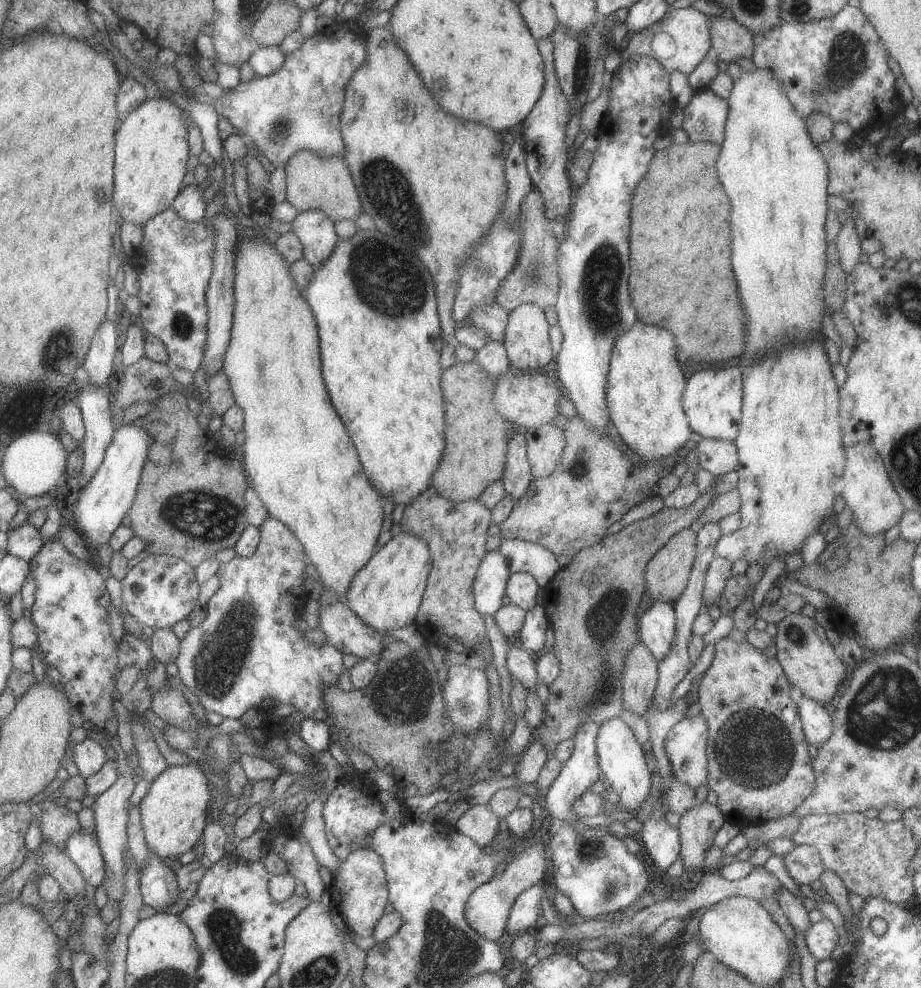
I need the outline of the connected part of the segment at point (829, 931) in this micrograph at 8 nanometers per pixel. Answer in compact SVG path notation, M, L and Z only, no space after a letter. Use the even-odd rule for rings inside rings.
M820 919L811 923L804 934L804 941L809 954L813 956L816 962L821 962L831 956L831 951L835 942L837 942L837 932L833 923L829 919Z

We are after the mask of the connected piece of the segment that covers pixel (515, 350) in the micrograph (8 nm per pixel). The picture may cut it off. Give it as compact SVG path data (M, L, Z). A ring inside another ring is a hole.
M532 304L517 305L509 312L502 343L510 366L523 372L553 366L555 356L552 353L548 337L549 329L550 324L546 321L543 311L538 306Z

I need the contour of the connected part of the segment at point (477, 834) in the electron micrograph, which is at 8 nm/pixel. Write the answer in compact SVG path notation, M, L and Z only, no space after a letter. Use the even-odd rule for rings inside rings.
M487 804L471 805L454 823L455 830L469 837L480 849L489 846L497 832L499 819Z

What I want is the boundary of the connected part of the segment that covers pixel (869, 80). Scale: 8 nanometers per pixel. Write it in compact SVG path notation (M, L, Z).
M845 5L835 16L809 23L785 23L766 33L753 35L752 62L757 69L771 71L795 114L805 120L810 114L824 114L835 123L847 123L854 134L862 135L891 122L901 107L895 89L895 75L887 66L887 53L878 34L859 7Z

